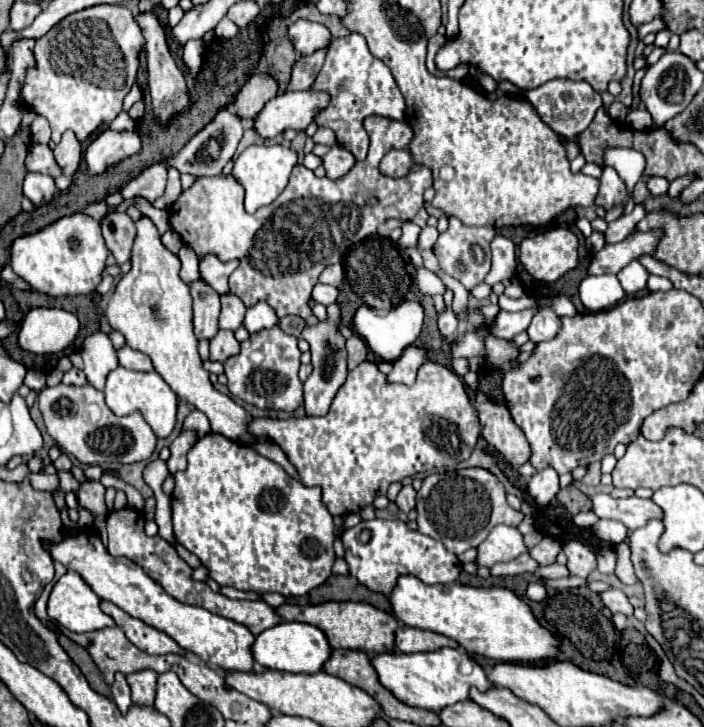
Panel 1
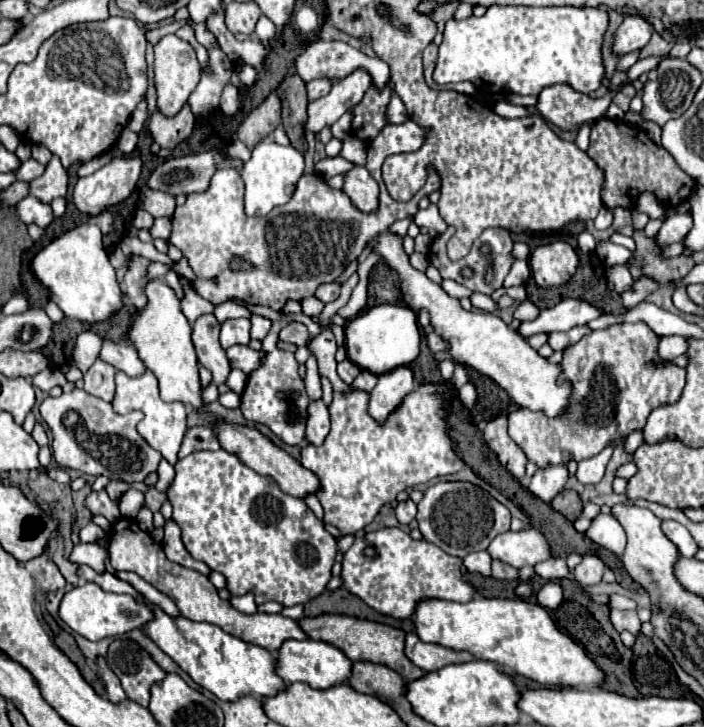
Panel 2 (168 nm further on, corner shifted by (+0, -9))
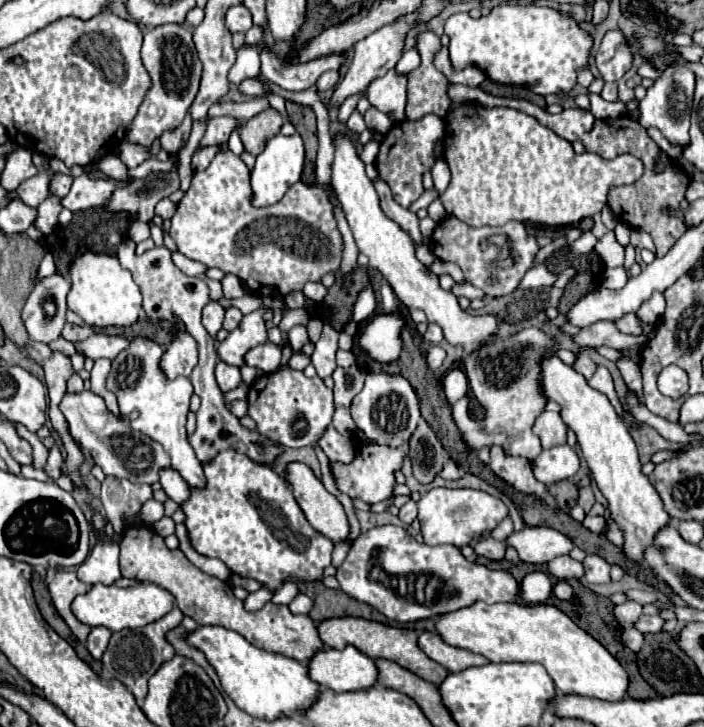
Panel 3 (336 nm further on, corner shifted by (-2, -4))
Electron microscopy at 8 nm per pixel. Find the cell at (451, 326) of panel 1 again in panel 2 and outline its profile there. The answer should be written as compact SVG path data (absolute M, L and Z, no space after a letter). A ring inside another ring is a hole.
M429 333L427 339L429 339L429 349L431 349L433 353L447 353L449 343L447 343L443 337L437 337L437 333Z

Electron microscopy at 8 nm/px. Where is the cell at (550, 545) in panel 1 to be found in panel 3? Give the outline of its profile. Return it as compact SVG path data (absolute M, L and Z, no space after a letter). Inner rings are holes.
M559 556L549 562L549 572L559 578L559 580L569 580L569 578L581 578L585 576L583 564L573 560L571 556Z

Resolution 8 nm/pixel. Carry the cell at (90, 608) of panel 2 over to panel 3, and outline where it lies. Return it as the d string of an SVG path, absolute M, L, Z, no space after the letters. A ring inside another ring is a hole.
M95 584L87 594L77 596L71 604L73 614L89 626L105 626L111 632L119 632L125 628L141 628L151 622L161 620L165 614L173 610L175 596L167 590L163 590L157 584L135 584L129 588L119 588L119 586L105 586L105 584Z

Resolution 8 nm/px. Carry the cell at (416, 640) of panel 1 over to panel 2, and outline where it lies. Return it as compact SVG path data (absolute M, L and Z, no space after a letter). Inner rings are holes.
M407 633L405 655L409 661L413 661L423 671L435 671L435 669L441 669L451 663L473 661L473 655L467 651L455 651L455 649L447 649L443 645L425 643L415 633Z

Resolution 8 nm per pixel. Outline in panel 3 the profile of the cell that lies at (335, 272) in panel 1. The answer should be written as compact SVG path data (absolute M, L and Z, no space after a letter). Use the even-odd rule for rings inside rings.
M307 282L307 284L303 286L303 294L305 294L309 300L313 300L313 302L321 302L321 300L325 298L325 294L327 294L327 288L325 288L321 282Z

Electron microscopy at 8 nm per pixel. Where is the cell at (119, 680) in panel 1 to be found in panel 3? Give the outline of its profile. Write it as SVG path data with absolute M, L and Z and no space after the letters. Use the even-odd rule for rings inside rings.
M91 628L85 644L87 644L87 650L93 654L93 658L103 656L109 638L111 638L111 630L107 630L107 628Z

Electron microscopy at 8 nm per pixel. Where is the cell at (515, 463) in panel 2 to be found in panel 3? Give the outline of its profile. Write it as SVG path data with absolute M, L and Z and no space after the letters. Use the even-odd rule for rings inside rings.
M491 446L491 462L489 468L495 476L511 484L517 492L535 496L539 500L547 498L545 484L539 484L531 472L531 462L521 456L507 456L499 446Z

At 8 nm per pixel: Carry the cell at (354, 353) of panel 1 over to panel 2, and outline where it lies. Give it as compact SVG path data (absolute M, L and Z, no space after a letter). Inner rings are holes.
M345 359L345 361L341 361L341 363L337 365L337 373L339 373L339 377L341 377L345 383L353 383L355 377L361 373L361 369L359 369L353 361Z

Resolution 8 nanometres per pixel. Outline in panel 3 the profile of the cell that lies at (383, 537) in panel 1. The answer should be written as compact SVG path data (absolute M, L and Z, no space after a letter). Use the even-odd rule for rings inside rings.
M379 526L373 528L365 534L361 534L355 544L351 546L345 562L341 564L341 568L337 570L337 580L339 580L339 588L351 596L353 600L365 602L371 608L377 608L383 616L387 616L389 620L395 622L417 622L423 618L437 618L443 616L447 612L455 612L459 608L467 608L475 602L485 602L485 604L495 604L495 602L517 602L519 598L519 582L505 570L491 570L483 564L477 562L469 562L465 560L465 556L461 554L459 548L451 546L451 544L443 544L443 546L429 546L429 544L421 544L417 542L405 528L399 526ZM419 574L431 574L439 580L445 582L445 586L441 590L437 590L443 598L439 598L439 602L407 602L407 590L401 590L401 576L419 576Z

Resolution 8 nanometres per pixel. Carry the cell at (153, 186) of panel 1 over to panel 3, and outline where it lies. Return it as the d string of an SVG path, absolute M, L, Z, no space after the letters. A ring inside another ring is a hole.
M163 198L163 200L155 206L155 214L161 216L163 220L167 220L167 218L171 218L171 216L175 214L175 208L177 208L177 206L175 206L169 198Z

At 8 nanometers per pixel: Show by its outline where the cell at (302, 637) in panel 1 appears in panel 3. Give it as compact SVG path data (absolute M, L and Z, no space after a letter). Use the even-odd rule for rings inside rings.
M347 646L345 650L325 648L317 652L307 666L311 680L335 692L369 690L379 678L375 662L355 646Z

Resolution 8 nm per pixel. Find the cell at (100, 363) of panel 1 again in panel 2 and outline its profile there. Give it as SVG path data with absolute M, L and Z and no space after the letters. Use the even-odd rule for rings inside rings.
M101 357L95 359L95 363L89 367L89 371L85 373L85 391L103 399L103 401L111 401L115 395L115 369L101 361Z

